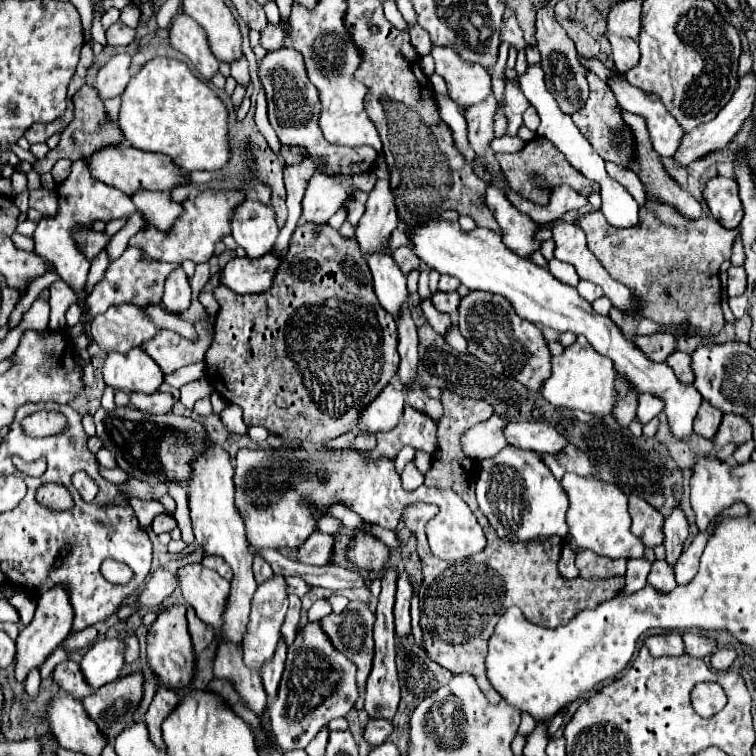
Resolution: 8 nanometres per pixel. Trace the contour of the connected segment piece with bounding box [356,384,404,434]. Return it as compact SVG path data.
M388 384L384 388L384 394L380 394L380 398L376 398L376 402L368 406L368 410L364 410L364 418L360 418L360 426L356 430L374 434L392 430L392 426L396 426L396 422L400 420L402 410L404 410L402 390L396 390L392 384Z

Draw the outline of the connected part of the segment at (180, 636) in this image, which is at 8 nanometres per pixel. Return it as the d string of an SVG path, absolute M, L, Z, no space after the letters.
M172 604L164 608L154 624L148 630L148 666L154 674L158 674L160 682L168 686L170 690L176 690L180 686L188 686L194 674L194 650L188 634L188 624L186 624L186 606L182 604Z

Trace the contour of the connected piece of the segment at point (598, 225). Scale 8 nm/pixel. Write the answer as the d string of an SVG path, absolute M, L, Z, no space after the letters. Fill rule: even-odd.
M646 202L644 208L640 208L640 226L636 226L636 228L616 228L616 226L612 226L612 224L606 221L605 216L600 210L580 214L580 216L574 220L574 224L576 224L580 230L584 230L586 242L588 242L588 250L592 250L592 254L600 260L600 264L606 268L606 272L608 272L614 280L618 280L618 282L622 282L624 286L628 286L628 288L636 294L636 298L642 302L640 312L638 312L640 316L648 316L648 318L652 318L652 320L656 320L656 322L660 322L660 324L670 324L670 322L674 322L674 324L692 324L692 326L696 326L696 334L702 336L702 338L712 338L712 336L716 336L718 328L724 326L722 308L720 308L720 294L722 294L722 290L720 290L720 282L718 282L718 268L720 268L720 264L722 264L724 260L730 258L730 254L732 254L732 244L734 244L736 236L740 234L738 230L728 230L728 228L720 226L712 216L702 216L702 218L698 218L696 222L684 222L684 218L680 218L680 214L676 214L676 210L652 210L652 206L648 206L648 202Z

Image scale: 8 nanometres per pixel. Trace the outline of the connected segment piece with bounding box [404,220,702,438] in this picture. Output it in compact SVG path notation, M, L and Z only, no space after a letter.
M428 220L416 228L406 228L404 230L412 242L412 250L414 254L432 270L440 272L440 274L450 274L450 276L456 276L464 286L468 286L470 290L488 290L488 292L494 292L494 294L502 294L504 298L508 298L508 302L514 306L514 310L520 314L520 318L528 320L528 322L534 322L538 326L548 326L548 328L554 328L558 332L574 332L576 336L584 334L588 338L588 342L604 356L612 358L614 364L616 364L616 370L620 374L624 374L624 378L628 378L628 382L642 394L642 392L652 392L656 396L660 396L664 400L664 414L670 422L670 430L676 438L686 438L692 434L692 422L694 422L694 416L700 408L700 394L698 390L692 386L692 384L680 384L674 370L670 366L666 366L664 362L652 362L648 360L640 350L636 350L636 346L618 330L618 326L608 318L608 316L600 316L592 310L592 306L588 302L584 302L584 298L580 298L578 290L572 288L572 286L566 286L562 282L558 282L550 272L548 268L540 268L536 264L532 264L528 258L520 258L518 254L514 254L512 250L508 250L502 242L502 238L488 230L488 228L474 228L472 232L464 232L460 228L458 222L448 222L448 220Z

